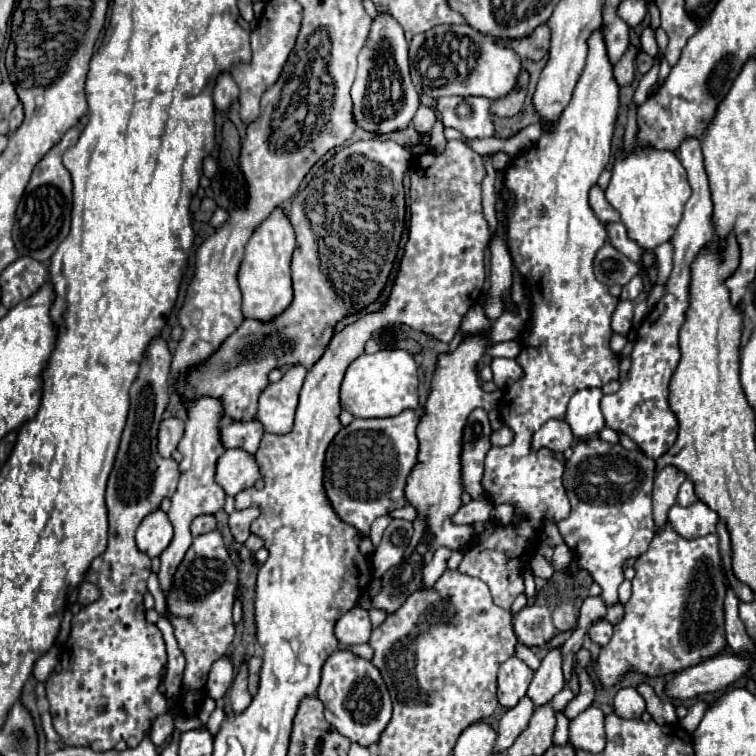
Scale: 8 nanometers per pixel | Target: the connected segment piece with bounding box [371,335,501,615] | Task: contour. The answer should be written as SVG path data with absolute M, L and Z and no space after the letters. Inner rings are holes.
M467 337L463 343L453 351L439 355L437 371L433 377L433 389L425 403L425 415L421 417L417 437L419 437L419 463L413 469L413 473L407 479L405 497L407 501L419 511L419 517L415 519L413 527L415 533L411 537L411 543L401 559L401 565L391 571L385 571L381 577L381 589L375 597L371 597L371 605L375 609L385 611L387 615L393 615L405 599L415 593L421 587L421 569L431 561L433 553L439 547L449 549L461 549L467 547L473 541L473 529L465 525L455 525L451 517L461 507L461 437L463 427L469 417L469 413L477 407L481 409L497 409L501 401L501 393L485 393L477 383L477 361L485 353L485 337Z

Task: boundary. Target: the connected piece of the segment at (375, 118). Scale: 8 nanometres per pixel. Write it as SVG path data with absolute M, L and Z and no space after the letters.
M379 13L371 23L367 43L359 51L351 101L357 127L375 135L407 129L415 117L415 111L421 107L419 93L409 75L407 39L403 35L403 27L399 27L399 23L389 13Z

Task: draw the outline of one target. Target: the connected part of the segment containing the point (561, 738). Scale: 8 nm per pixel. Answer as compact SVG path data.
M559 713L557 715L557 727L555 727L555 735L553 735L553 745L567 745L569 743L569 731L567 731L569 719Z

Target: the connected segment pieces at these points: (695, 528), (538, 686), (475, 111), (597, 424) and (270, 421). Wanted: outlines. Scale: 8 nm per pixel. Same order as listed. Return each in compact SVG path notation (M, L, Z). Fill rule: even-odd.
M697 501L689 507L681 507L681 505L673 505L669 509L669 521L673 525L673 529L685 537L685 539L695 539L695 537L703 537L709 533L715 533L715 525L717 525L717 515L713 509L709 509L705 503Z
M553 649L547 653L547 657L541 661L541 667L535 671L533 681L527 689L527 697L533 701L535 707L541 707L549 703L563 687L565 683L561 671L561 655L559 649Z
M439 97L437 111L445 127L461 131L465 137L493 137L491 101L483 97Z
M581 389L571 397L565 413L565 423L571 427L571 433L577 439L593 437L605 427L603 413L599 409L601 397L601 389Z
M293 365L281 381L269 383L269 387L261 393L257 419L263 423L265 433L285 435L291 431L305 373L307 369L303 365Z

